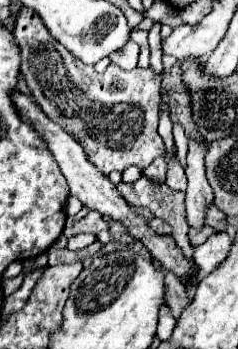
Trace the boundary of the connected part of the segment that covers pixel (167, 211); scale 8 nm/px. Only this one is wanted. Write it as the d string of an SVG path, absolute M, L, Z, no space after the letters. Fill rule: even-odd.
M141 177L137 183L119 183L119 193L125 197L125 201L135 207L147 207L155 217L165 219L173 227L173 239L183 249L183 255L187 259L193 259L193 247L187 239L187 219L185 219L185 195L179 191L173 191L165 183L155 183L147 177Z

